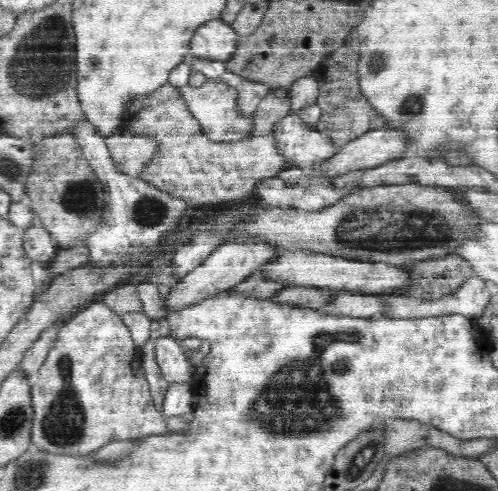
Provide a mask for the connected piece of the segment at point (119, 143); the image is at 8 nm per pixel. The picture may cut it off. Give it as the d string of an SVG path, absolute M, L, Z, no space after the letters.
M114 132L105 137L105 143L112 157L114 166L132 176L138 176L144 162L152 156L153 144L148 139L130 136L126 132Z

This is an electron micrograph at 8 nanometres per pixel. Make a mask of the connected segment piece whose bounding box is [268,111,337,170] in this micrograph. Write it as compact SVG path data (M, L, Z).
M294 111L274 122L268 135L285 164L303 170L330 158L337 148L325 132L310 127Z

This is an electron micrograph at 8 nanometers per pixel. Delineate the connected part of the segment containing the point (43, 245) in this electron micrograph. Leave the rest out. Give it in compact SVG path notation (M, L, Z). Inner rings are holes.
M36 218L32 220L28 228L22 229L22 234L24 234L23 248L26 248L28 256L44 267L60 249L56 237L50 234Z

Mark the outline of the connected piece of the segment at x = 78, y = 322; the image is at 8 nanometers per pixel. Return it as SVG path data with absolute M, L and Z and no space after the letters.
M101 298L86 304L72 315L58 338L40 367L31 390L35 409L31 442L39 450L72 455L94 453L116 441L136 440L166 432L168 416L155 405L147 377L144 376L140 348L132 338L131 328L116 310L108 307Z

